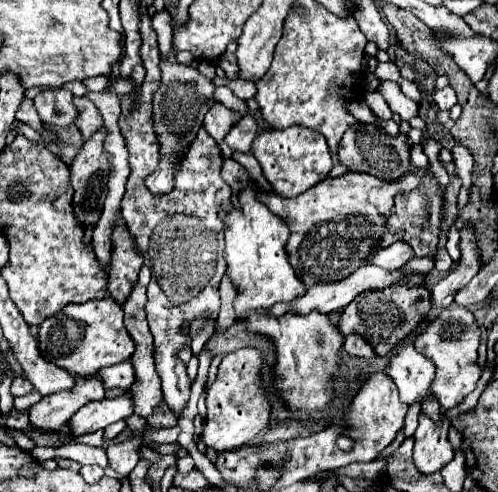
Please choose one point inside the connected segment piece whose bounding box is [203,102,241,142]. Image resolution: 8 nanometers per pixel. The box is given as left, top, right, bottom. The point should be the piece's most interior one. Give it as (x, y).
(219, 119)

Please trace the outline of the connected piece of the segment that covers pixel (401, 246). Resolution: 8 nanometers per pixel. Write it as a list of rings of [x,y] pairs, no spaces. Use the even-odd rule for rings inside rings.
[[[393,242],[391,246],[379,250],[379,254],[375,254],[373,264],[385,268],[385,270],[399,270],[403,268],[411,258],[413,258],[413,248],[407,242]]]

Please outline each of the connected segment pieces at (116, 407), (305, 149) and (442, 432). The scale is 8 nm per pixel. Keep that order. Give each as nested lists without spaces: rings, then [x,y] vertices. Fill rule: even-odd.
[[[131,394],[119,398],[103,398],[99,402],[87,402],[77,414],[69,418],[69,436],[77,438],[95,430],[103,430],[105,426],[129,418],[133,414],[131,410]]]
[[[287,128],[287,130],[263,130],[257,134],[251,154],[259,160],[263,168],[263,176],[271,184],[273,192],[279,196],[295,196],[303,190],[311,188],[315,182],[321,182],[329,176],[329,170],[333,168],[333,158],[327,150],[325,138],[321,134],[315,134],[311,130],[299,130],[299,128]]]
[[[419,416],[419,426],[413,438],[413,460],[421,474],[433,474],[453,458],[453,448],[447,440],[447,424],[435,426],[435,422],[427,422],[427,418]]]

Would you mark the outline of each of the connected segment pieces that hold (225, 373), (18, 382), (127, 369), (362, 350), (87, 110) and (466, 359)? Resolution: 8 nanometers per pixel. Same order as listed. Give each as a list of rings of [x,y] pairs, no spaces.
[[[253,348],[235,350],[221,360],[217,380],[211,384],[207,392],[207,418],[205,418],[205,430],[201,434],[201,440],[209,448],[217,452],[237,450],[239,446],[251,442],[255,438],[255,432],[267,428],[269,402],[259,384],[259,368],[261,368],[261,356]]]
[[[21,376],[13,378],[13,382],[11,382],[11,394],[13,396],[25,396],[31,390],[33,390],[33,386],[31,386],[31,382],[27,382],[27,378],[21,378]]]
[[[121,362],[121,364],[115,364],[115,366],[107,366],[99,372],[93,374],[93,378],[101,380],[103,388],[105,390],[113,390],[113,388],[125,388],[129,390],[131,382],[135,380],[135,374],[133,374],[133,366],[131,362]]]
[[[347,336],[343,348],[349,356],[359,356],[359,358],[373,358],[375,356],[371,346],[367,346],[367,342],[363,342],[363,338],[357,338],[357,336]]]
[[[75,98],[75,106],[79,106],[79,130],[83,134],[83,138],[89,138],[93,134],[93,130],[99,130],[99,126],[103,126],[103,118],[99,114],[99,110],[95,108],[95,104],[91,100],[83,98]]]
[[[455,306],[451,310],[443,310],[437,318],[429,320],[425,330],[417,336],[415,348],[427,356],[437,372],[435,372],[435,396],[439,398],[439,404],[443,410],[451,410],[463,402],[467,394],[471,394],[477,386],[477,380],[481,378],[481,370],[477,366],[477,348],[479,348],[479,326],[475,324],[473,314],[463,308]]]

